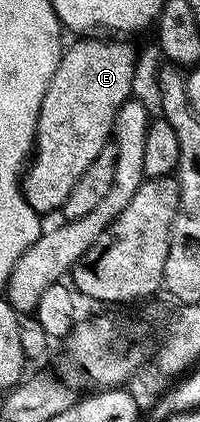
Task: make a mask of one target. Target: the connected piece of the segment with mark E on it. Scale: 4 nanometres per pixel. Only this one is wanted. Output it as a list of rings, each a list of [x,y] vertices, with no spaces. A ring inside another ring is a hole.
[[[86,35],[81,39],[75,40],[78,41],[75,45],[67,44],[65,46],[62,58],[60,59],[60,67],[56,67],[56,75],[52,75],[52,83],[48,83],[48,91],[44,95],[44,103],[40,103],[40,115],[38,116],[38,122],[36,123],[36,135],[34,136],[32,160],[25,166],[24,176],[20,181],[22,199],[28,203],[28,207],[32,207],[32,211],[35,215],[42,215],[42,213],[57,214],[59,210],[61,210],[64,199],[68,199],[68,194],[72,192],[74,184],[80,180],[80,175],[84,175],[84,171],[88,171],[92,159],[96,159],[96,155],[100,155],[100,151],[104,151],[111,144],[116,115],[120,111],[120,107],[124,102],[131,100],[134,67],[139,61],[139,54],[136,52],[136,49],[133,49],[133,47],[126,42],[129,40],[110,39],[114,41],[101,41],[98,37],[101,36]]]

